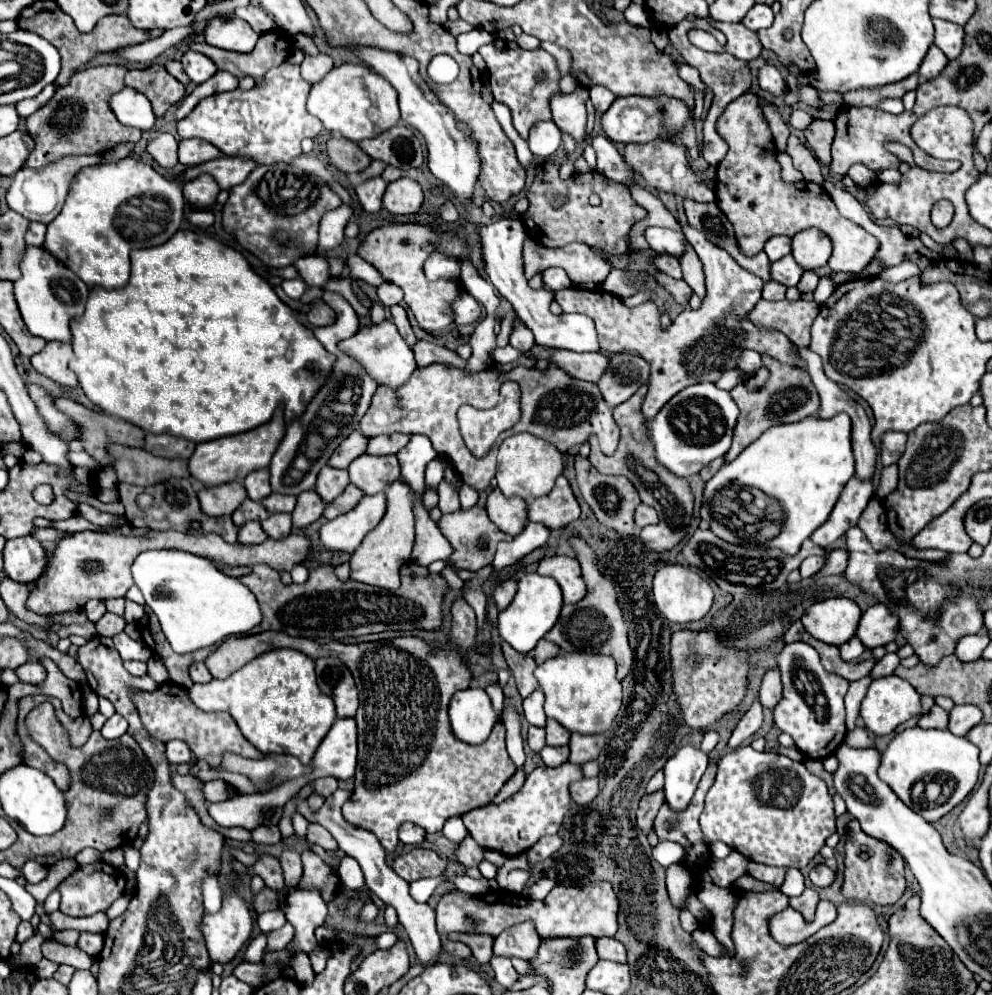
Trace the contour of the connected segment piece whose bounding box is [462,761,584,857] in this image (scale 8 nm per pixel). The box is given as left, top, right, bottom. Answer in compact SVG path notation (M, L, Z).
M566 761L560 767L538 767L528 777L524 787L514 793L510 799L506 799L502 805L486 805L478 807L466 815L462 815L462 821L474 841L484 849L500 851L508 857L524 853L530 849L542 835L556 835L564 815L570 809L570 793L568 785L572 781L582 779L582 767Z

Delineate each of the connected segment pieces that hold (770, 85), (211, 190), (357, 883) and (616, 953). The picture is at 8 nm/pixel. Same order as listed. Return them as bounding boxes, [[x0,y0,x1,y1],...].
[[758,63,788,97],[184,175,220,207],[338,857,366,891],[596,937,626,963]]

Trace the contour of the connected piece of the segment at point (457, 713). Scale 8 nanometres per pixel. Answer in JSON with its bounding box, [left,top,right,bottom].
[448,689,502,745]

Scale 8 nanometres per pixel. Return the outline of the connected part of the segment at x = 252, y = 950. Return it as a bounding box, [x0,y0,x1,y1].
[246,933,266,963]

